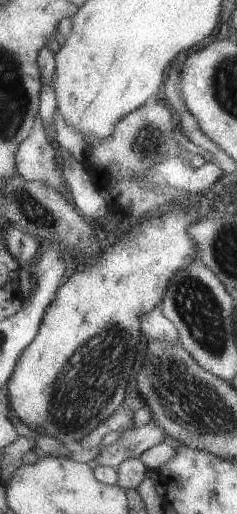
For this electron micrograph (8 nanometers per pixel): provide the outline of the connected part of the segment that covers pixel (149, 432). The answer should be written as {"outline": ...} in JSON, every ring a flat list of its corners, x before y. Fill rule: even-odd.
{"outline":[[150,422,142,428,132,428,126,430,124,434,120,434,118,442,114,442,110,448,102,448,100,446,100,466,110,466,110,468,118,468,124,460,128,458,142,458,144,452,148,452,150,448,164,444,168,432,158,424,158,422]]}

